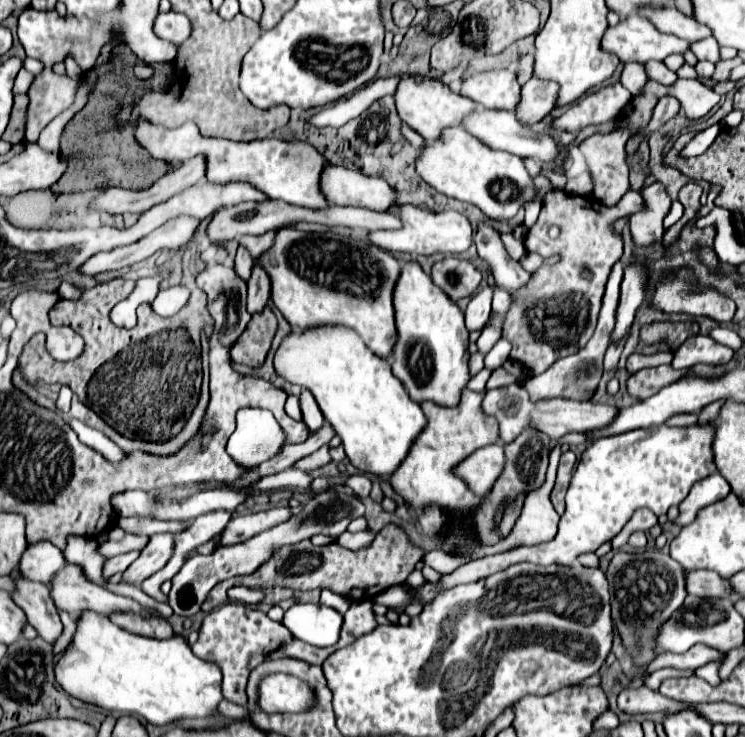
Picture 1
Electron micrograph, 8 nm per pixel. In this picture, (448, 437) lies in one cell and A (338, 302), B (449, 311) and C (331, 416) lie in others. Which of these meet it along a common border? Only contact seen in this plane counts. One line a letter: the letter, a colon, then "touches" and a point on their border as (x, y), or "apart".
A: apart
B: touches (443, 405)
C: touches (413, 441)

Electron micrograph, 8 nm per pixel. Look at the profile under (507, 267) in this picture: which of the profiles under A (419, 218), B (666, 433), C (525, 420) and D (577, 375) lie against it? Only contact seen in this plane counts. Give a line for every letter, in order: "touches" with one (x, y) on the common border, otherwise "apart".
A: touches (472, 238)
B: apart
C: apart
D: apart

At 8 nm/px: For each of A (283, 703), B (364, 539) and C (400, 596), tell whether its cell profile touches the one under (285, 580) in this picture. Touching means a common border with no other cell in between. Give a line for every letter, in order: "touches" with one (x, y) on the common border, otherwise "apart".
A: apart
B: touches (353, 549)
C: touches (386, 588)

